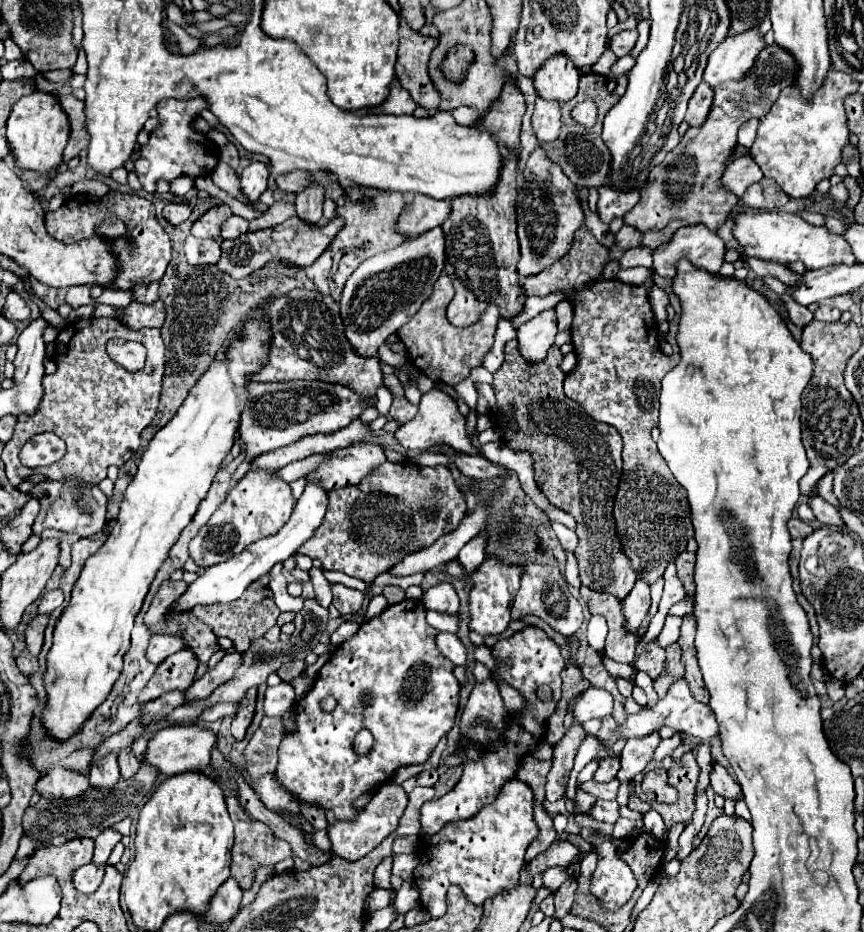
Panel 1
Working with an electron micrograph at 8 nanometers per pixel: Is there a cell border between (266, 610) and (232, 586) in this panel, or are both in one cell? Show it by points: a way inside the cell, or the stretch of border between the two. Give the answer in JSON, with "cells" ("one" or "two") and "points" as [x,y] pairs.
{"cells":"two","points":[[192,612],[194,607],[197,606],[233,603],[236,599],[243,597],[245,590],[254,581],[268,575]]}

